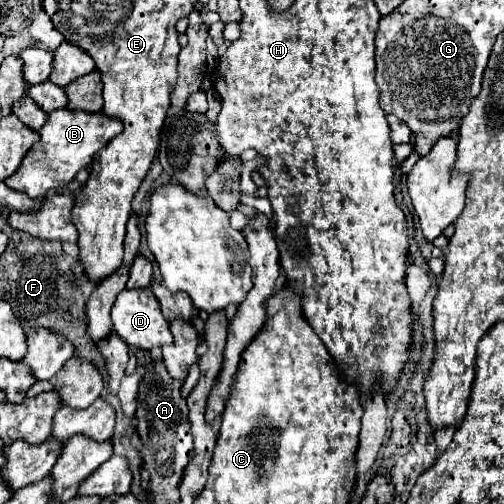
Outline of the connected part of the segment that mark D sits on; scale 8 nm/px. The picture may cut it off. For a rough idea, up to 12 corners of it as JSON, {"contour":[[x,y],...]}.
{"contour":[[151,289],[121,291],[111,309],[115,333],[151,349],[171,343]]}

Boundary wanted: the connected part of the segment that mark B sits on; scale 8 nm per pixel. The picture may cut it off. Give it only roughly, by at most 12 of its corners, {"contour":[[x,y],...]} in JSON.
{"contour":[[53,111],[5,185],[61,189],[121,131],[103,113]]}

